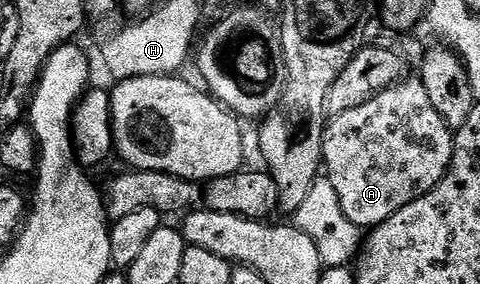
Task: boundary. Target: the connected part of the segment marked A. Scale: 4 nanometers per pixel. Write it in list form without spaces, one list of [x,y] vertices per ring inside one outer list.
[[[405,77],[399,83],[394,83],[382,93],[378,93],[370,101],[358,105],[358,109],[346,109],[346,113],[331,116],[330,122],[324,127],[322,167],[326,172],[326,177],[334,185],[334,189],[338,189],[338,201],[342,201],[342,211],[346,213],[346,217],[350,217],[350,221],[354,221],[356,227],[371,229],[380,223],[385,223],[390,217],[394,217],[394,213],[398,213],[398,209],[406,209],[406,205],[410,205],[410,201],[418,201],[418,197],[430,193],[440,184],[442,177],[448,172],[448,166],[452,160],[453,138],[453,128],[448,127],[446,121],[442,121],[442,117],[438,117],[438,109],[434,109],[434,105],[430,105],[430,97],[426,94],[426,85],[419,77],[412,77],[412,79]]]

